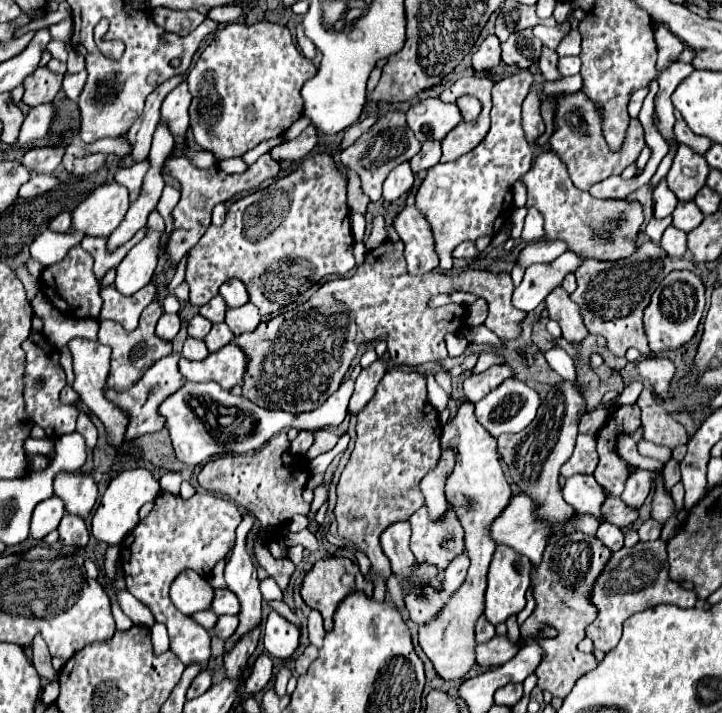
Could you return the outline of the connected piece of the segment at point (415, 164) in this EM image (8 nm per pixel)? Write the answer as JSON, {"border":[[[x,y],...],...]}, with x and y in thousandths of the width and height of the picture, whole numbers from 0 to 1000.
{"border":[[[591,198],[591,201],[586,201],[583,212],[566,229],[569,229],[572,243],[580,243],[580,240],[589,240],[597,231],[608,229],[608,223],[611,223],[611,201],[608,198]]]}

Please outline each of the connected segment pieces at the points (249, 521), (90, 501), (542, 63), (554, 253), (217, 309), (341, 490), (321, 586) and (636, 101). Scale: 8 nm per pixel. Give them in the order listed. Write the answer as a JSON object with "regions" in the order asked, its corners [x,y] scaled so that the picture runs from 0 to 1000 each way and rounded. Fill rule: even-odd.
{"regions":[[[[339,722],[337,731],[331,734],[331,739],[328,739],[328,759],[325,759],[325,767],[323,767],[323,773],[320,773],[320,781],[317,781],[314,792],[312,792],[312,818],[314,818],[314,826],[328,835],[331,849],[334,849],[334,854],[331,854],[331,860],[328,860],[331,879],[325,882],[325,888],[323,888],[317,896],[312,896],[312,916],[317,916],[317,913],[323,910],[323,905],[325,905],[337,891],[342,891],[345,885],[350,885],[350,882],[361,874],[361,843],[364,843],[364,837],[361,837],[361,829],[359,829],[356,792],[353,792],[350,781],[339,773],[339,753],[342,753],[348,736],[350,736],[350,725],[348,725],[348,722]]],[[[84,663],[76,672],[76,694],[87,700],[96,722],[118,728],[134,703],[134,680],[126,666]]],[[[749,66],[749,80],[747,80],[747,97],[749,97],[749,102],[752,102],[752,108],[755,111],[774,111],[777,105],[769,100],[769,91],[771,91],[771,83],[774,83],[774,77],[766,72],[766,69],[760,69],[760,66]]],[[[747,335],[747,338],[738,338],[738,341],[730,341],[716,363],[713,363],[713,372],[708,377],[708,391],[713,400],[722,397],[722,388],[724,388],[724,380],[738,372],[738,369],[763,369],[769,360],[774,360],[780,352],[785,352],[785,344],[780,344],[777,338],[760,338],[760,335]]],[[[301,414],[301,417],[295,417],[287,428],[281,428],[281,431],[276,433],[276,442],[281,442],[284,447],[289,447],[292,453],[306,453],[309,445],[312,445],[312,436],[314,436],[312,422]]],[[[542,518],[530,526],[530,532],[522,540],[519,554],[508,565],[508,571],[494,582],[494,619],[492,630],[483,641],[483,649],[478,652],[470,677],[467,677],[467,711],[464,711],[464,728],[470,736],[470,750],[497,767],[500,776],[506,776],[514,787],[514,801],[506,806],[506,812],[517,820],[517,837],[519,843],[533,840],[533,818],[544,806],[539,781],[530,776],[525,764],[525,750],[533,739],[550,731],[564,731],[583,708],[586,694],[580,691],[580,675],[605,655],[611,630],[608,630],[608,610],[611,596],[605,590],[602,574],[591,562],[591,546],[589,546],[589,526],[575,518]]],[[[453,781],[434,792],[434,798],[422,806],[417,837],[431,851],[439,854],[453,877],[453,885],[461,882],[461,860],[470,851],[470,846],[489,829],[472,820],[472,806],[489,804],[492,806],[492,829],[508,832],[514,837],[514,823],[503,812],[503,804],[497,795],[478,781]]],[[[892,122],[880,129],[870,146],[870,158],[874,165],[882,165],[889,151],[891,142],[899,129],[898,122]]]]}

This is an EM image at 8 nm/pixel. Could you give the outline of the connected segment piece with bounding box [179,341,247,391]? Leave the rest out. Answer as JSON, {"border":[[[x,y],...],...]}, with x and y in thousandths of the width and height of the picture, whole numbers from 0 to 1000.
{"border":[[[320,478],[303,492],[289,495],[289,501],[284,501],[276,509],[251,504],[248,518],[259,534],[298,534],[317,548],[320,543],[337,537],[342,520],[342,498],[331,484]]]}

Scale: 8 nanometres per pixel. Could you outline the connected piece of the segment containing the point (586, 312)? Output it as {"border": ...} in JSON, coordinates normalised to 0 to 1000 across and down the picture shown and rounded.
{"border":[[[904,338],[891,341],[871,363],[863,366],[841,369],[810,363],[796,380],[799,405],[791,411],[791,422],[802,428],[813,464],[819,470],[832,467],[841,475],[846,495],[860,501],[871,487],[880,487],[888,492],[888,498],[899,498],[902,489],[888,453],[891,433],[899,428],[902,411],[910,405],[910,400],[935,377],[960,377],[960,369],[924,360],[924,355],[918,355],[918,349]]]}

